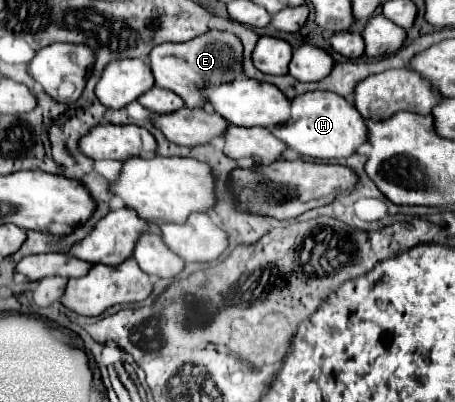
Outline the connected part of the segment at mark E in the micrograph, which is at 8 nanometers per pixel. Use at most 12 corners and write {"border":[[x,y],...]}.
{"border":[[209,31],[187,43],[155,45],[157,87],[187,107],[205,107],[191,83],[215,85],[241,73],[243,47]]}

